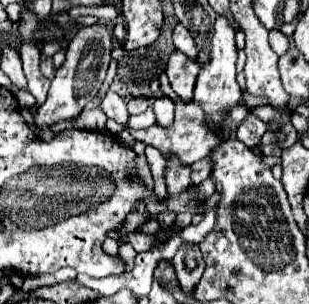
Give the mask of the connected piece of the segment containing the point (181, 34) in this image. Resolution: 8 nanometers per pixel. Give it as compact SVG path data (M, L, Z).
M176 25L174 27L174 31L172 31L172 41L174 41L174 45L184 53L184 55L188 55L190 59L196 59L196 45L194 45L194 39L190 37L190 33L188 33L188 29L184 27L184 25Z

